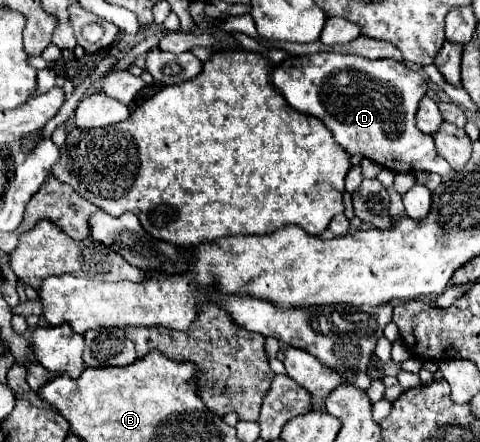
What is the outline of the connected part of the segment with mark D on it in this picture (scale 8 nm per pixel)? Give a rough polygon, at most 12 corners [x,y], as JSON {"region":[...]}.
{"region":[[287,57],[285,101],[349,155],[451,173],[415,115],[425,79],[395,59]]}

